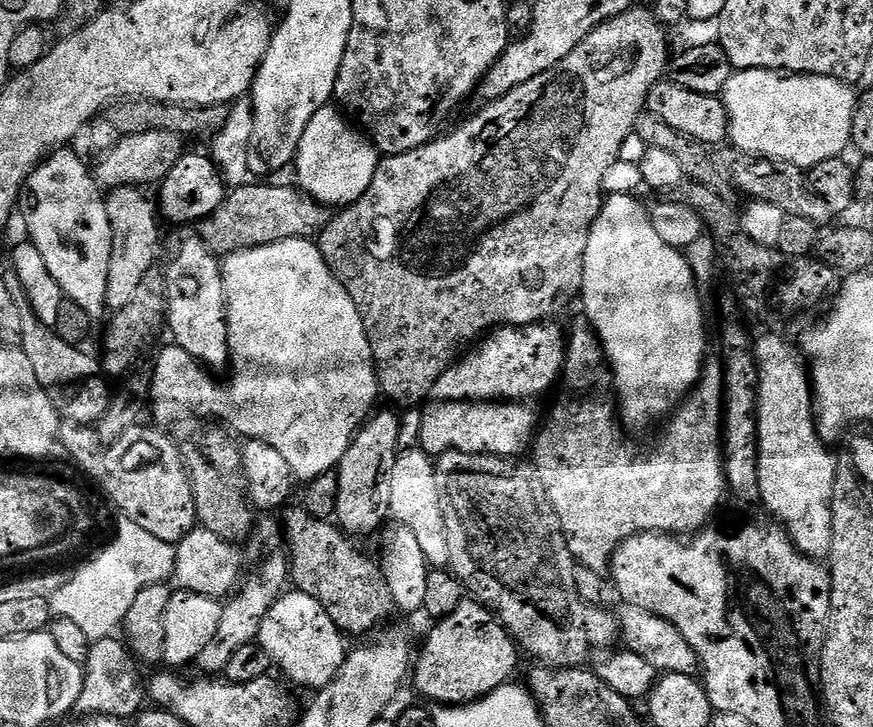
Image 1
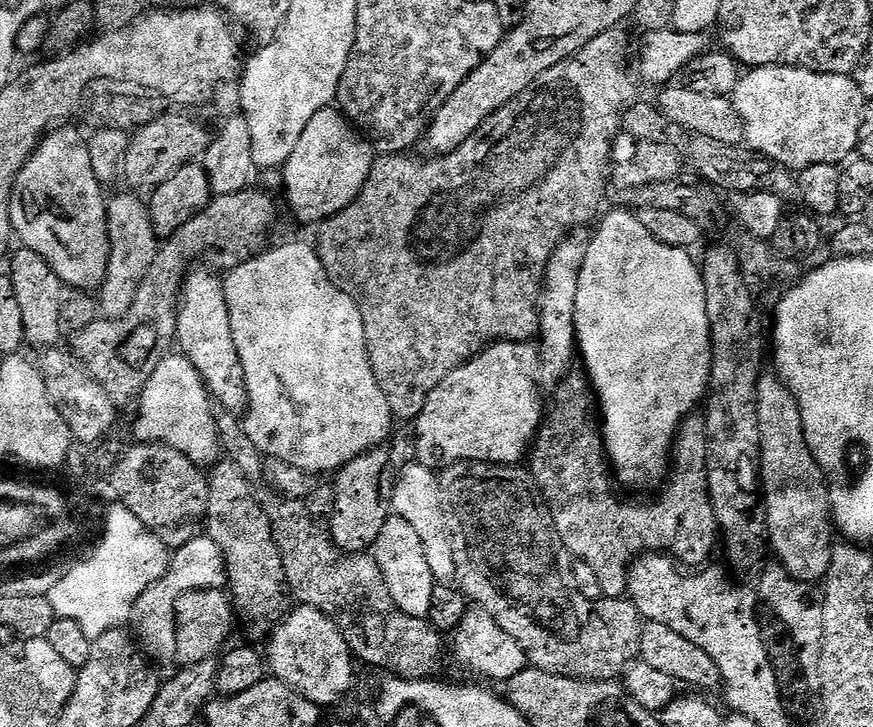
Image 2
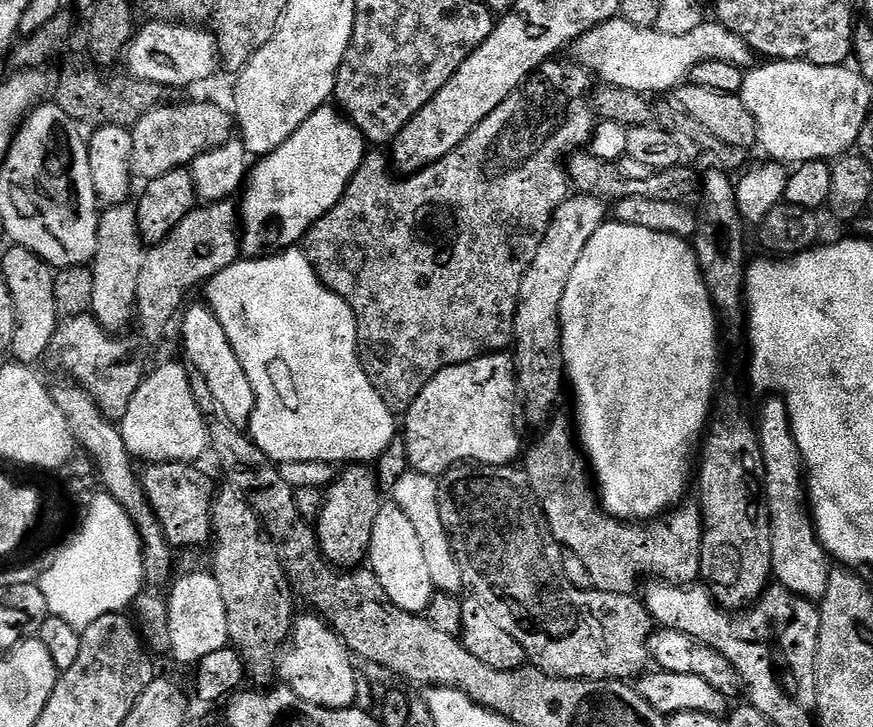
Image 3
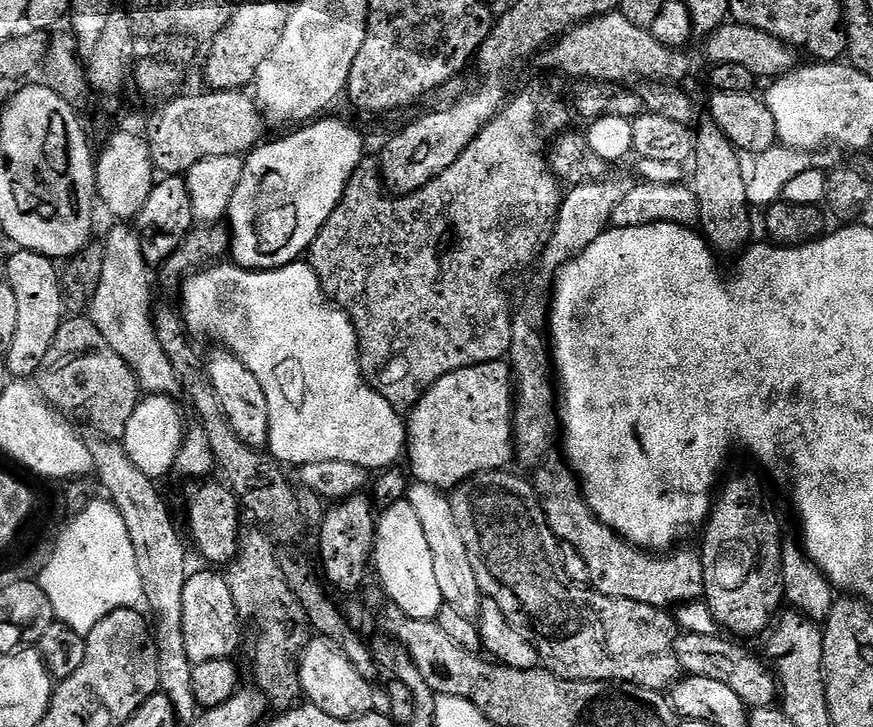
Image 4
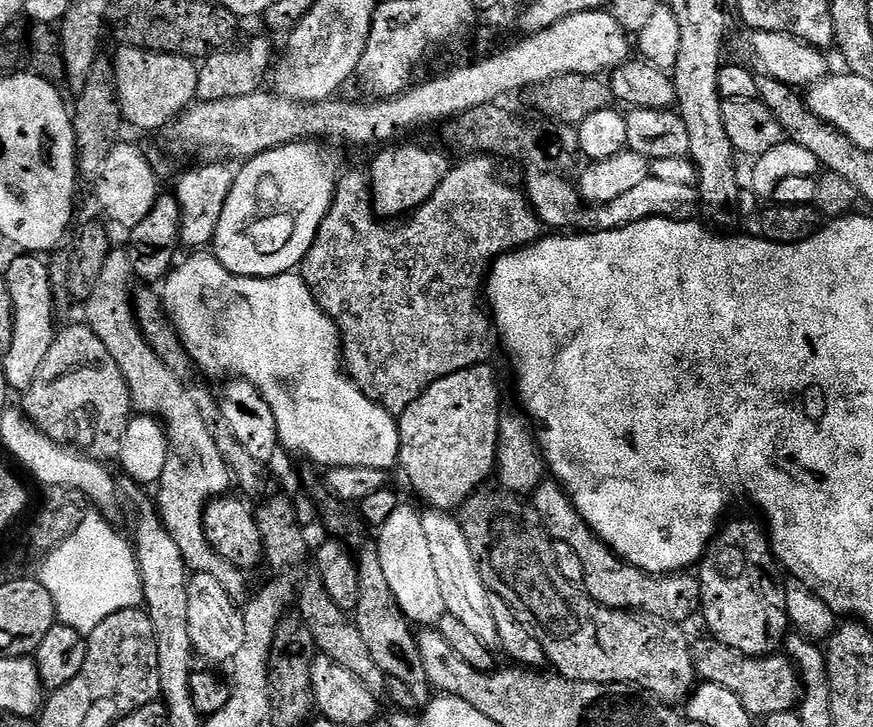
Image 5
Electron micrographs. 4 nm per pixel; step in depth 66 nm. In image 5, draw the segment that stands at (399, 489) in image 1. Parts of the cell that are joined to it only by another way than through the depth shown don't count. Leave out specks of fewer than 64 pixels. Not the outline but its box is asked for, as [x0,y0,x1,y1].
[421,510,500,649]

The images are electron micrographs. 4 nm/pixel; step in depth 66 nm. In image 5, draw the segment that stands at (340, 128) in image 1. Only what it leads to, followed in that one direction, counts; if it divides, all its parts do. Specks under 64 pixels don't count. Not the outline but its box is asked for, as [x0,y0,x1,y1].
[210,142,338,278]

